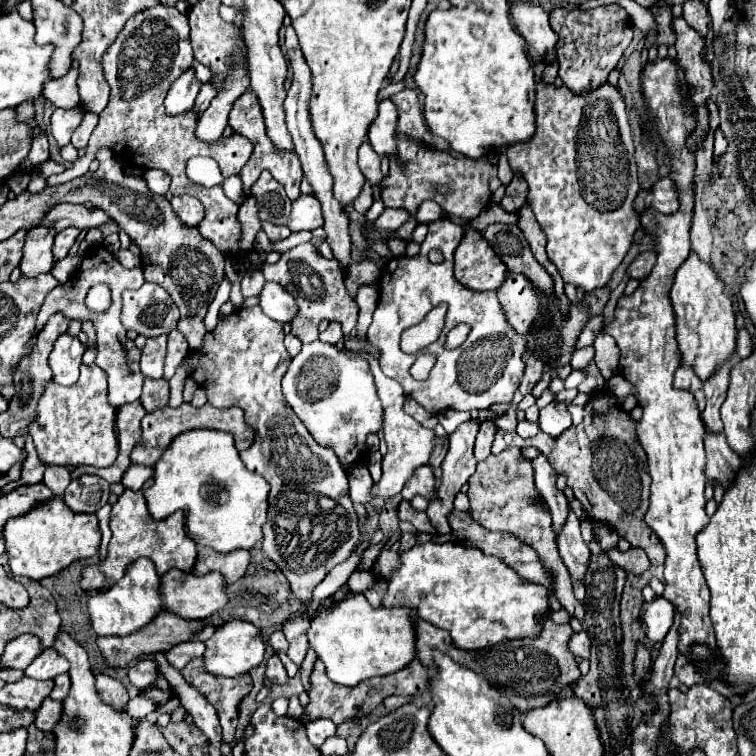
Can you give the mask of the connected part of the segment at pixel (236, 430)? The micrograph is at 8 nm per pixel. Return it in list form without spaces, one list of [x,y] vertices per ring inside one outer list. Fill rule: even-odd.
[[[182,402],[178,408],[164,406],[164,408],[158,408],[156,412],[150,412],[150,414],[144,416],[144,422],[142,422],[142,444],[132,450],[132,462],[134,464],[148,464],[148,466],[156,464],[160,460],[160,456],[166,452],[166,448],[170,446],[170,442],[178,434],[194,430],[194,428],[224,430],[224,432],[234,434],[236,436],[236,448],[240,452],[248,450],[254,444],[254,428],[250,428],[244,422],[244,412],[238,406],[232,406],[232,408],[214,408],[212,404],[204,404],[202,408],[194,408],[192,404]]]

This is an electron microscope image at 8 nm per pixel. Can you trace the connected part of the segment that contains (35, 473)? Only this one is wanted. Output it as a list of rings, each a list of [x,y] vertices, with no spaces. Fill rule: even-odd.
[[[30,435],[25,437],[25,448],[28,452],[28,458],[23,465],[21,476],[17,481],[10,482],[1,488],[4,494],[22,485],[32,485],[43,480],[45,469],[49,464],[45,464],[39,460]]]

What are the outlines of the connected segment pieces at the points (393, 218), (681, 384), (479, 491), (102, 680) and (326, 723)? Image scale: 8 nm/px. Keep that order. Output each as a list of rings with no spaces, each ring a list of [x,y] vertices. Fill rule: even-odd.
[[[386,208],[378,218],[376,218],[376,226],[380,230],[398,230],[406,220],[410,218],[410,214],[404,208]]]
[[[678,368],[674,374],[674,388],[686,388],[690,392],[698,390],[702,386],[702,380],[696,376],[696,372],[692,368]]]
[[[516,446],[506,448],[496,456],[494,454],[488,456],[488,460],[482,462],[482,472],[474,472],[468,480],[468,498],[470,498],[470,516],[482,528],[510,532],[538,552],[542,566],[552,576],[552,594],[572,616],[582,620],[584,606],[572,594],[572,578],[568,576],[568,568],[564,568],[564,562],[560,560],[550,512],[542,504],[540,494],[534,486],[532,460],[526,460],[520,448]]]
[[[98,672],[96,674],[96,688],[98,688],[100,696],[104,700],[108,700],[116,710],[124,710],[124,706],[128,702],[128,692],[126,692],[126,688],[122,686],[120,680]]]
[[[320,718],[320,720],[316,720],[316,722],[308,722],[308,724],[306,724],[306,732],[308,732],[310,742],[312,742],[316,748],[320,748],[326,738],[334,736],[336,724],[334,724],[332,720],[328,720],[328,718]]]

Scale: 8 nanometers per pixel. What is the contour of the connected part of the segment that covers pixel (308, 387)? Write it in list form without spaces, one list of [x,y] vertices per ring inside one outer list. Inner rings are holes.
[[[320,340],[303,344],[298,356],[292,358],[286,376],[282,378],[282,392],[290,408],[304,422],[316,442],[320,446],[332,448],[338,454],[340,464],[346,466],[360,462],[366,456],[366,436],[380,430],[382,404],[376,394],[372,372],[364,358],[348,358],[335,345]]]

